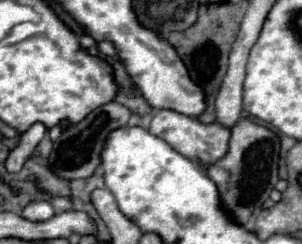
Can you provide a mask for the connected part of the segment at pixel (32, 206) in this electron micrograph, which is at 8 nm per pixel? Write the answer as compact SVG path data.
M32 201L26 205L22 217L26 217L28 221L40 223L40 221L48 221L54 215L54 207L46 201Z

